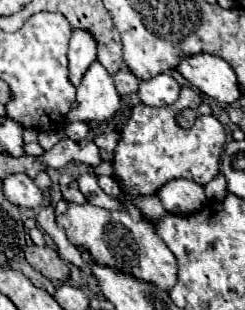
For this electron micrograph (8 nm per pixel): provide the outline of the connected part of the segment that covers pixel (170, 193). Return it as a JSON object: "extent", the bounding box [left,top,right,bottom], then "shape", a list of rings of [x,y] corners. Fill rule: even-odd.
{"extent":[157,178,207,216],"shape":[[[183,178],[163,184],[157,190],[157,198],[161,200],[167,212],[173,212],[179,216],[189,216],[207,204],[203,186],[195,184],[193,180],[183,180]]]}

